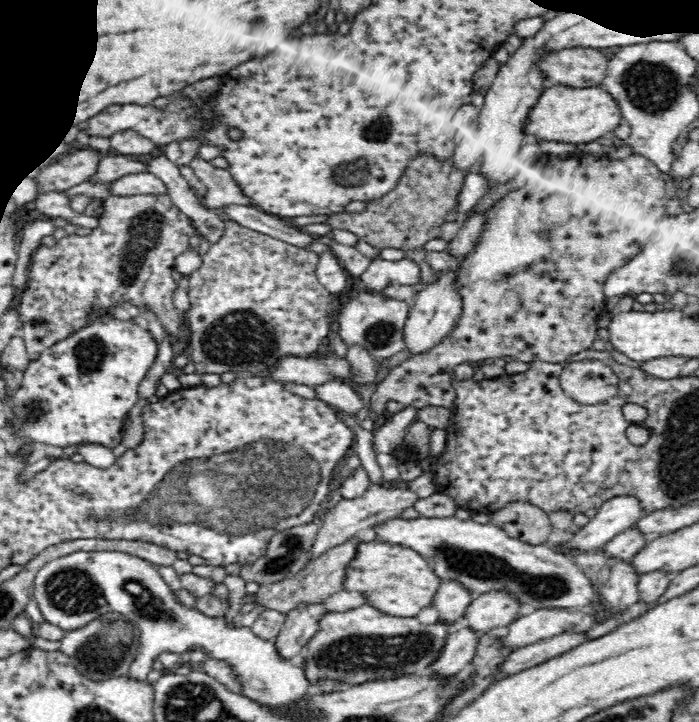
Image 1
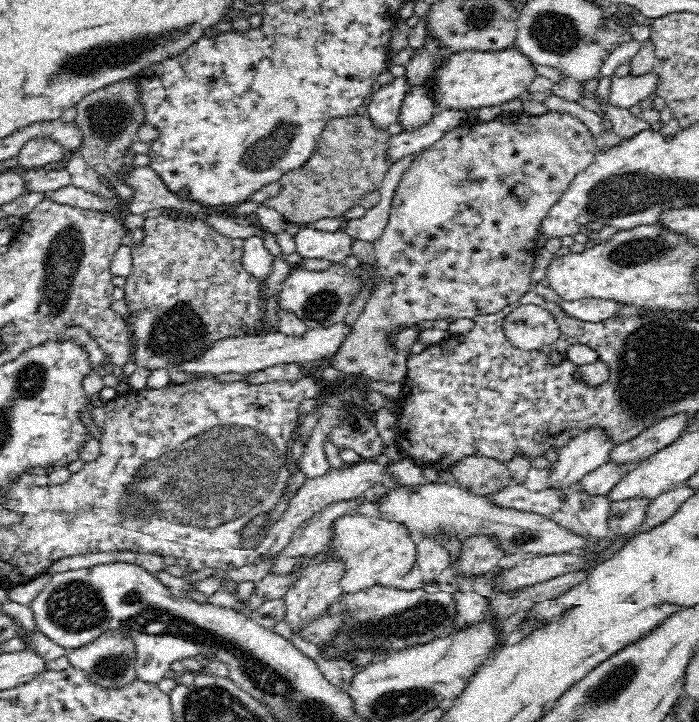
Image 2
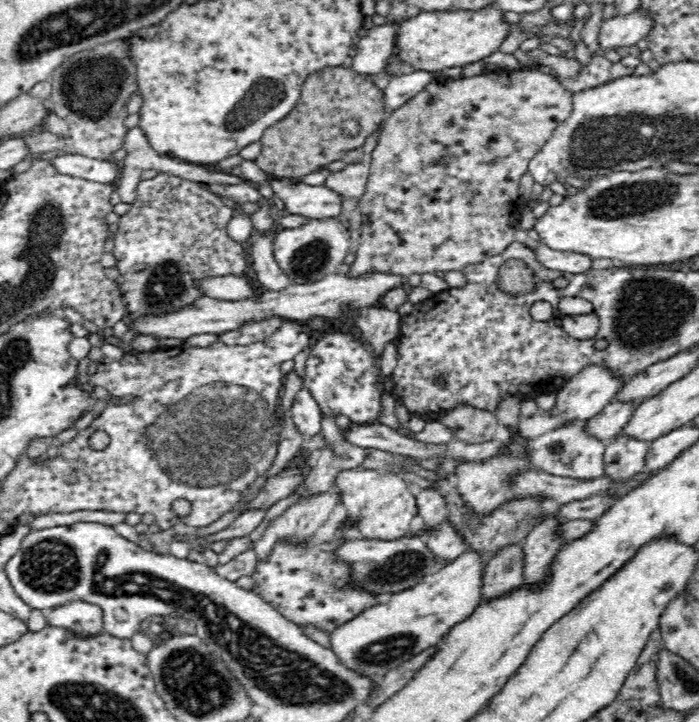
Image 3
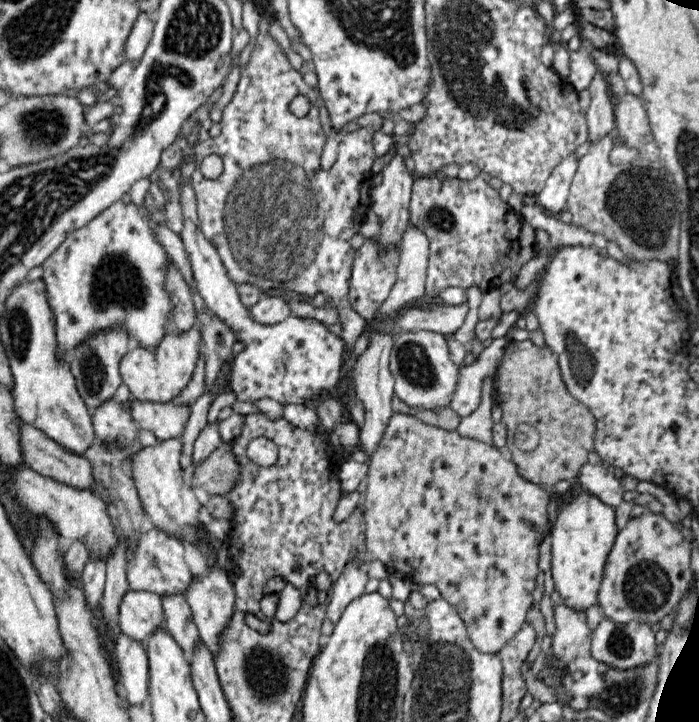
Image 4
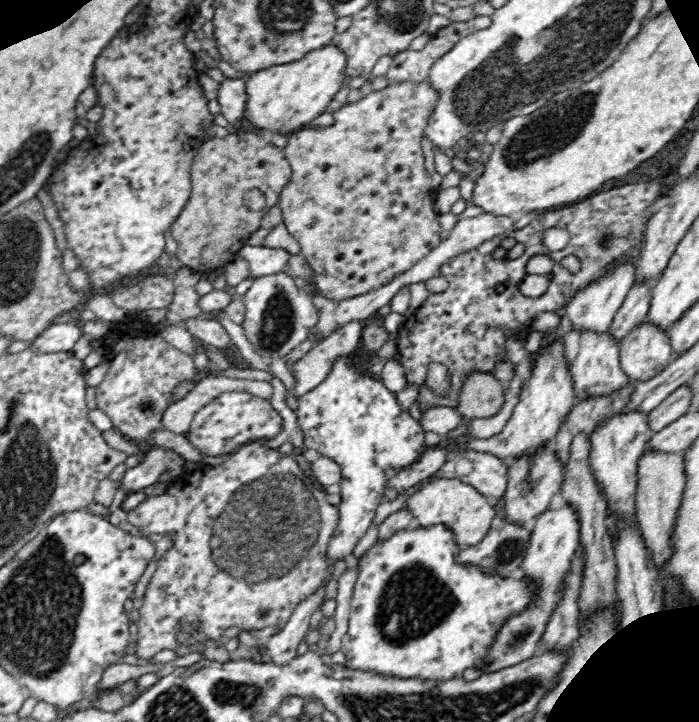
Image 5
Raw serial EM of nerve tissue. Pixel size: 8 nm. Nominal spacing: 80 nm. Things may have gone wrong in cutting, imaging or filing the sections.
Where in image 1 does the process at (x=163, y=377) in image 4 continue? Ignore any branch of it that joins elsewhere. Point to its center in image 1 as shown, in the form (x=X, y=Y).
(x=398, y=582)

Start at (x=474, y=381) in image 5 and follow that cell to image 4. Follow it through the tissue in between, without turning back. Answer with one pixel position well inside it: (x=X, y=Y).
(x=217, y=474)

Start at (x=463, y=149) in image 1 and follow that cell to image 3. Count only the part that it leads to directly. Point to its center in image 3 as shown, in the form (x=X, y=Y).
(x=371, y=57)

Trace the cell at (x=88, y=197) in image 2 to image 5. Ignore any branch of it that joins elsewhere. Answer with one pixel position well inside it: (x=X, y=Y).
(x=58, y=337)

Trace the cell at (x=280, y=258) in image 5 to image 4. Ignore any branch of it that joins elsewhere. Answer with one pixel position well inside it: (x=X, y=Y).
(x=466, y=396)

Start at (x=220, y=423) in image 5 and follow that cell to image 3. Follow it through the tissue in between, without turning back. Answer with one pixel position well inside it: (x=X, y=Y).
(x=250, y=334)

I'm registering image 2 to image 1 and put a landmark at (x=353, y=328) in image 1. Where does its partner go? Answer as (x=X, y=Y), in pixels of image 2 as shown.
(x=289, y=310)

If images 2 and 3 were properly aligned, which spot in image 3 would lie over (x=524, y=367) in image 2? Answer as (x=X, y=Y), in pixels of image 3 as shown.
(x=514, y=321)

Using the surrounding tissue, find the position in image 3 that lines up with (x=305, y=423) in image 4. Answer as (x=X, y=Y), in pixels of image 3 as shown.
(x=398, y=343)

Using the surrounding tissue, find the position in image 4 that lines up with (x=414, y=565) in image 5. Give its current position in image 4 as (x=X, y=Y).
(x=148, y=309)

